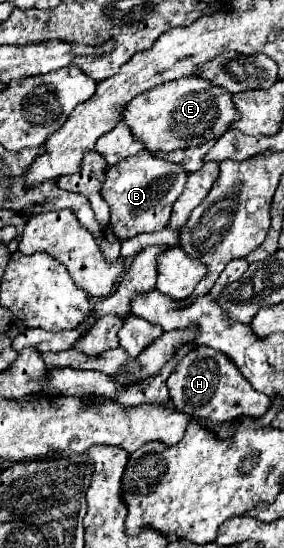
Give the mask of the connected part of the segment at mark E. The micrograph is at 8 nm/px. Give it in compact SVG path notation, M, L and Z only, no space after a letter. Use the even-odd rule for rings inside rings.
M192 75L176 81L162 83L152 91L144 91L132 99L128 111L124 111L126 125L132 129L134 137L142 139L148 151L174 151L190 145L200 145L204 141L224 135L232 121L238 121L240 113L232 103L232 93L224 87L212 85L210 81Z

